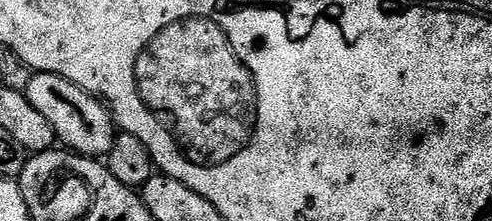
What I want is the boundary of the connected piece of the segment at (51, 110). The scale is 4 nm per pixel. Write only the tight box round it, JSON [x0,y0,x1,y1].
[26,73,117,158]

